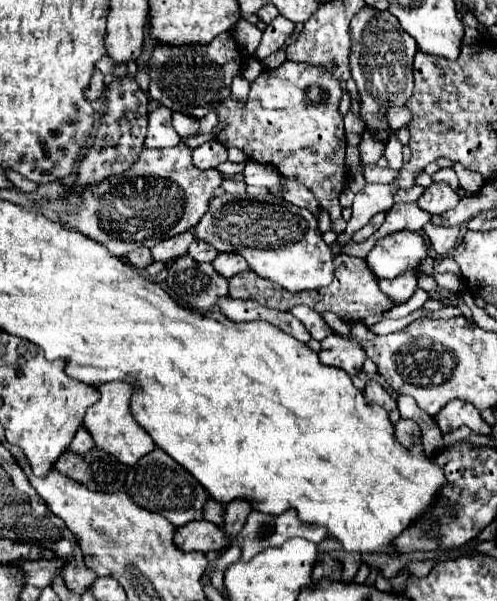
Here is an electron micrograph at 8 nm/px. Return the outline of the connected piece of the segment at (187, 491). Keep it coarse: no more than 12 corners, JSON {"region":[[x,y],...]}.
{"region":[[155,448],[127,474],[137,506],[173,526],[203,518],[207,490]]}

